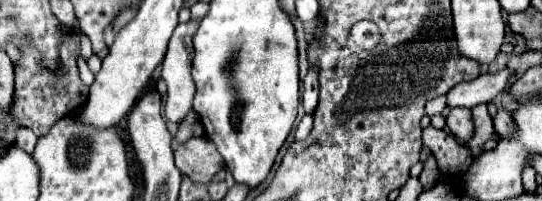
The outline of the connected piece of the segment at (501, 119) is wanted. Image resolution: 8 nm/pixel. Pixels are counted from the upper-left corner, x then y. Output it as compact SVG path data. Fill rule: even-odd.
M499 110L497 114L495 114L495 118L493 118L493 124L495 124L495 132L499 134L499 136L511 136L513 134L513 120L511 120L511 116L509 116L509 112L505 112L505 110Z

